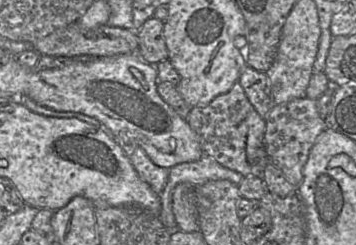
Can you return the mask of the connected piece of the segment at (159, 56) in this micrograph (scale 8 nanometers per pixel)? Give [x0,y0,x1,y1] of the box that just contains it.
[136,18,168,65]

